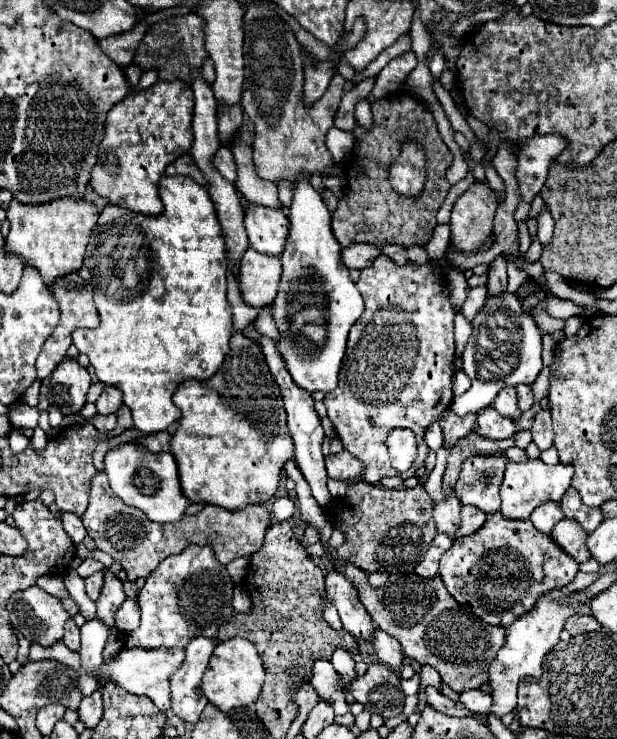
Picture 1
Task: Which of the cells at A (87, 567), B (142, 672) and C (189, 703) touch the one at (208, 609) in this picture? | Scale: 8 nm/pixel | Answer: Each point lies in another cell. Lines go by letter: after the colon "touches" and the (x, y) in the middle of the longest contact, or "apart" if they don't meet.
A: apart
B: touches (157, 647)
C: touches (200, 635)

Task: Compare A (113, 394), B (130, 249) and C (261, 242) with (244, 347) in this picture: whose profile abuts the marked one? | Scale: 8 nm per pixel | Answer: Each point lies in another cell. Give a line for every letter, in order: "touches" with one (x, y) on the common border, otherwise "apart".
A: apart
B: touches (199, 379)
C: apart

